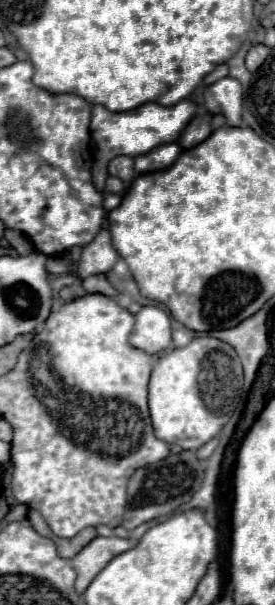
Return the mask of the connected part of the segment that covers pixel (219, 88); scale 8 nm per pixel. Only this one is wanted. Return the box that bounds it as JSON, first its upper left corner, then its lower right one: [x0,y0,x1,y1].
[205,77,241,125]

